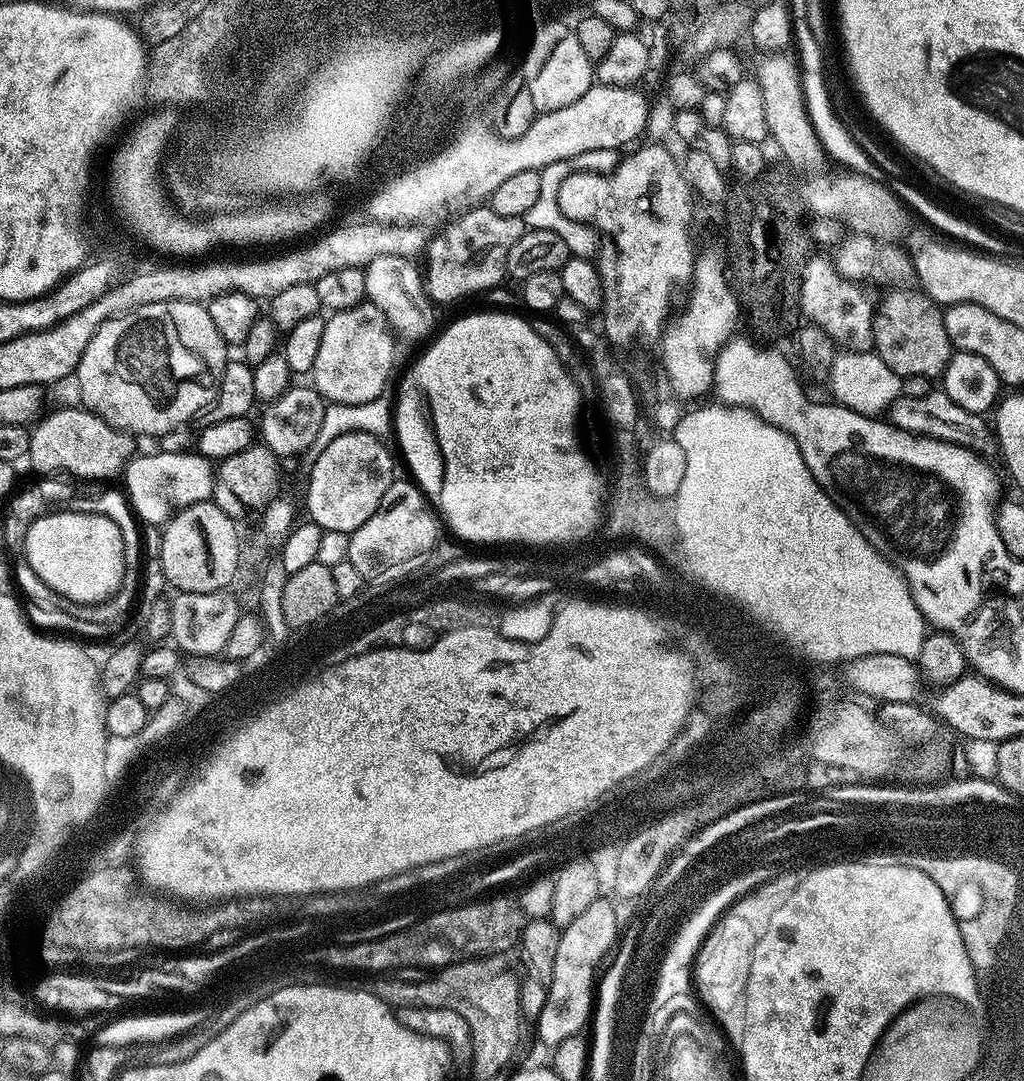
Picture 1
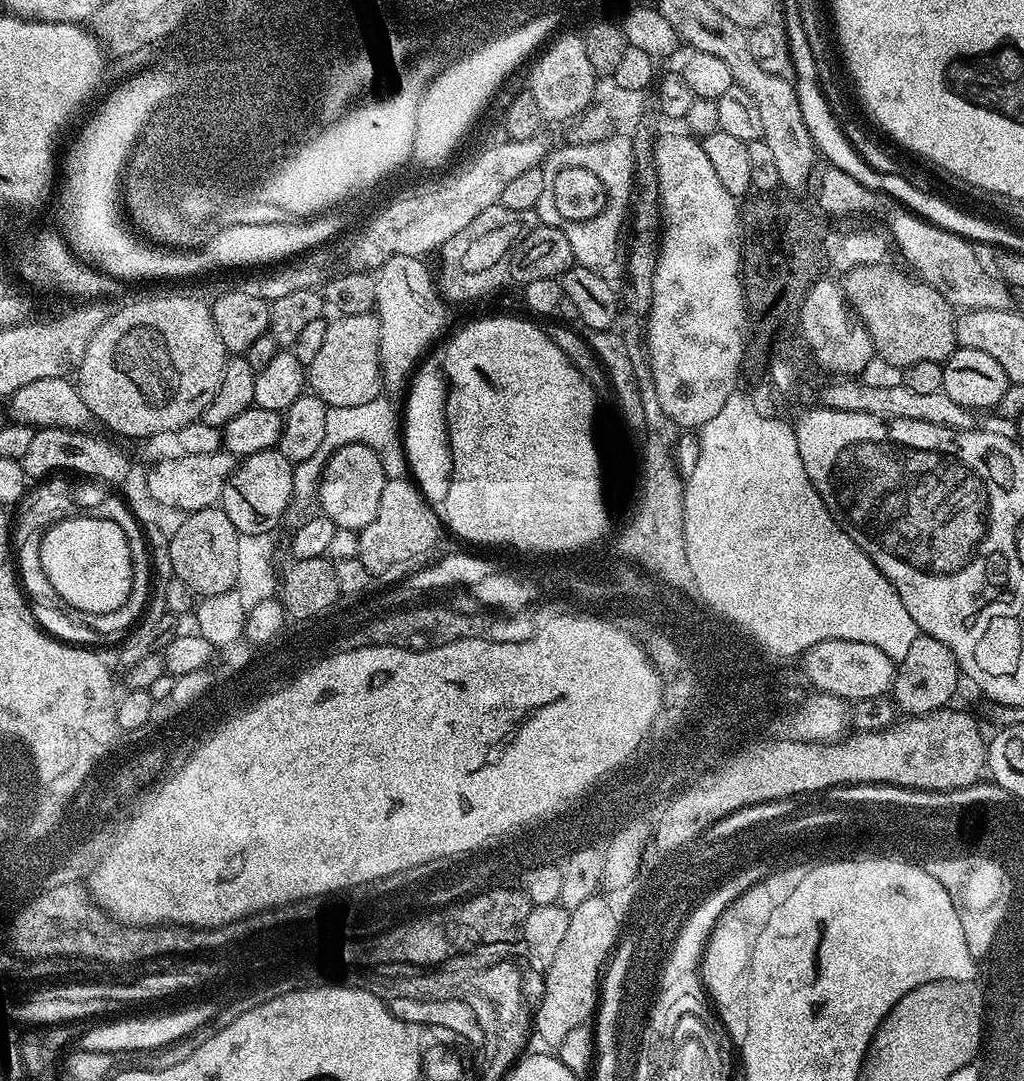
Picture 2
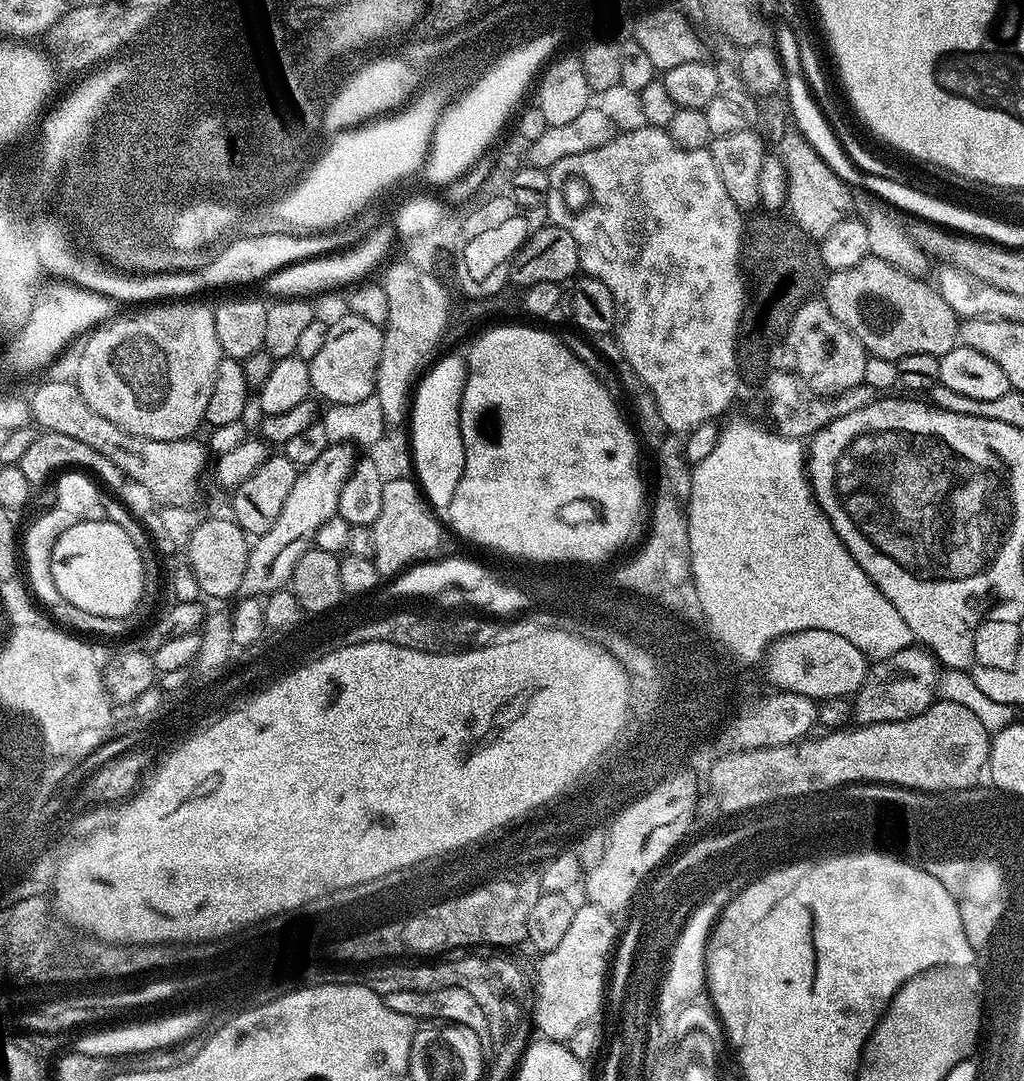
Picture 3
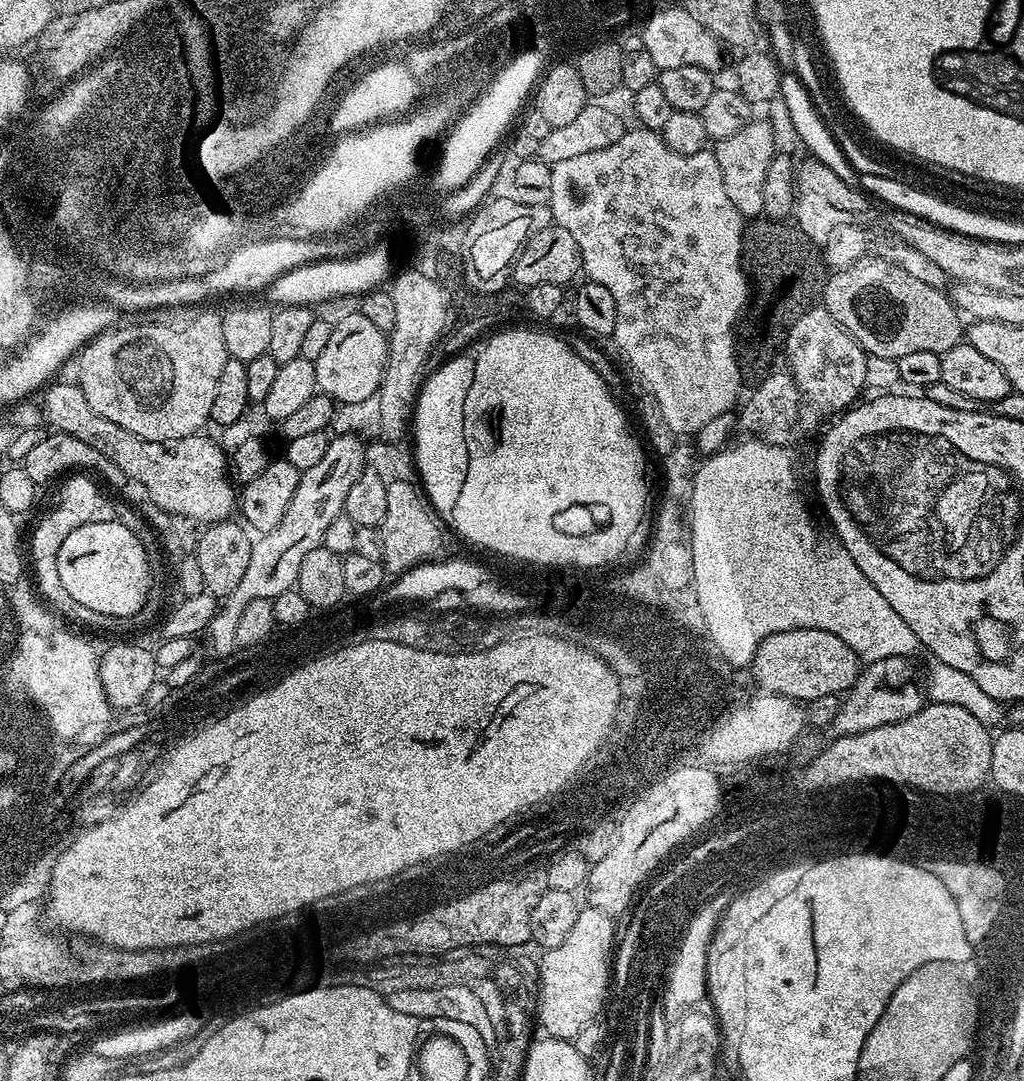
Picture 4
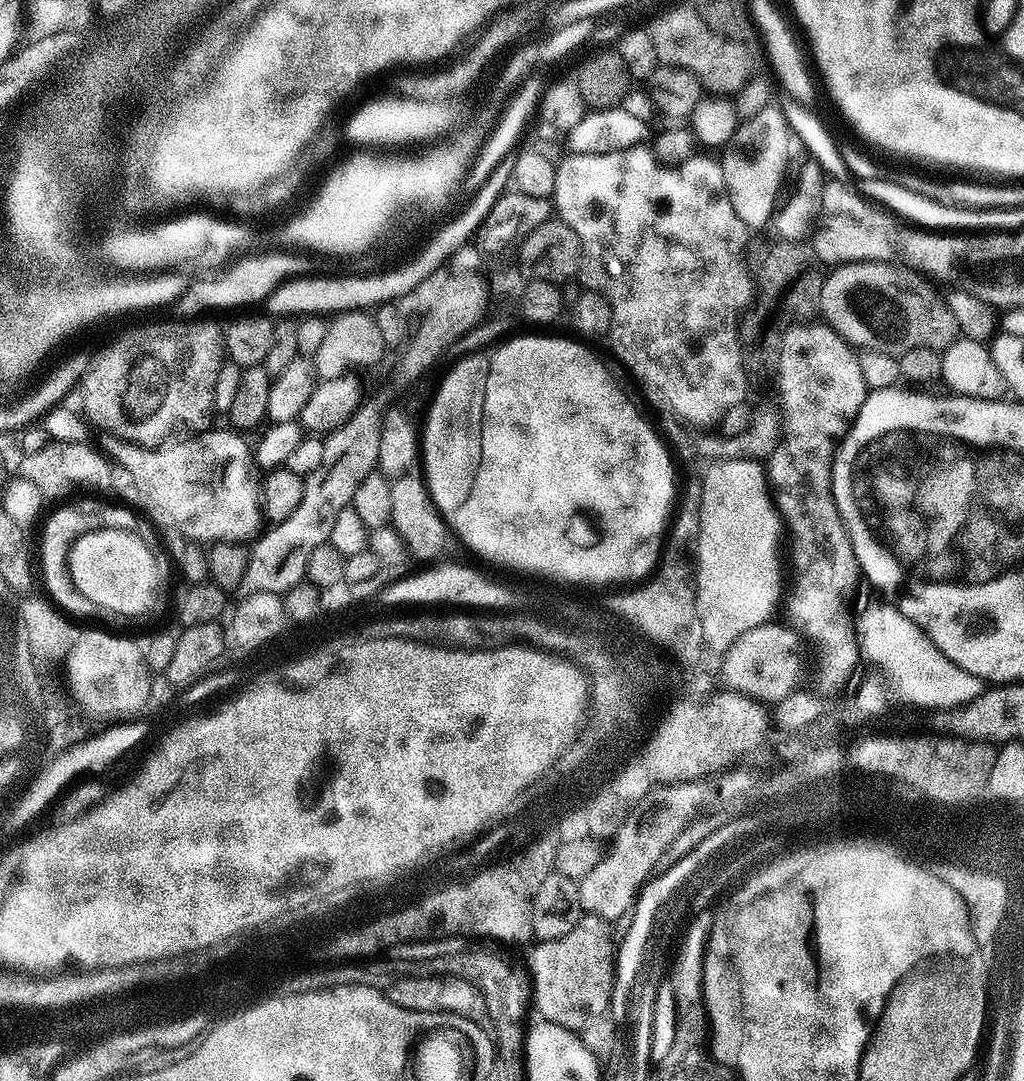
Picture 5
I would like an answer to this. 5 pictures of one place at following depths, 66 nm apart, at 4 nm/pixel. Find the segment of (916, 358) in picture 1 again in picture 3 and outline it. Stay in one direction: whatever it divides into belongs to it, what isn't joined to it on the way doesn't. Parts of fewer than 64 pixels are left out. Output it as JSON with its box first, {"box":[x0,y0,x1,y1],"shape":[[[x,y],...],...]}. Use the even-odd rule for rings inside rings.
{"box":[822,255,958,361],"shape":[[[869,255],[849,269],[829,271],[822,287],[828,291],[832,309],[848,327],[859,332],[869,357],[898,361],[906,354],[945,356],[957,347],[958,317],[936,286],[927,279],[912,277],[890,262]]]}

